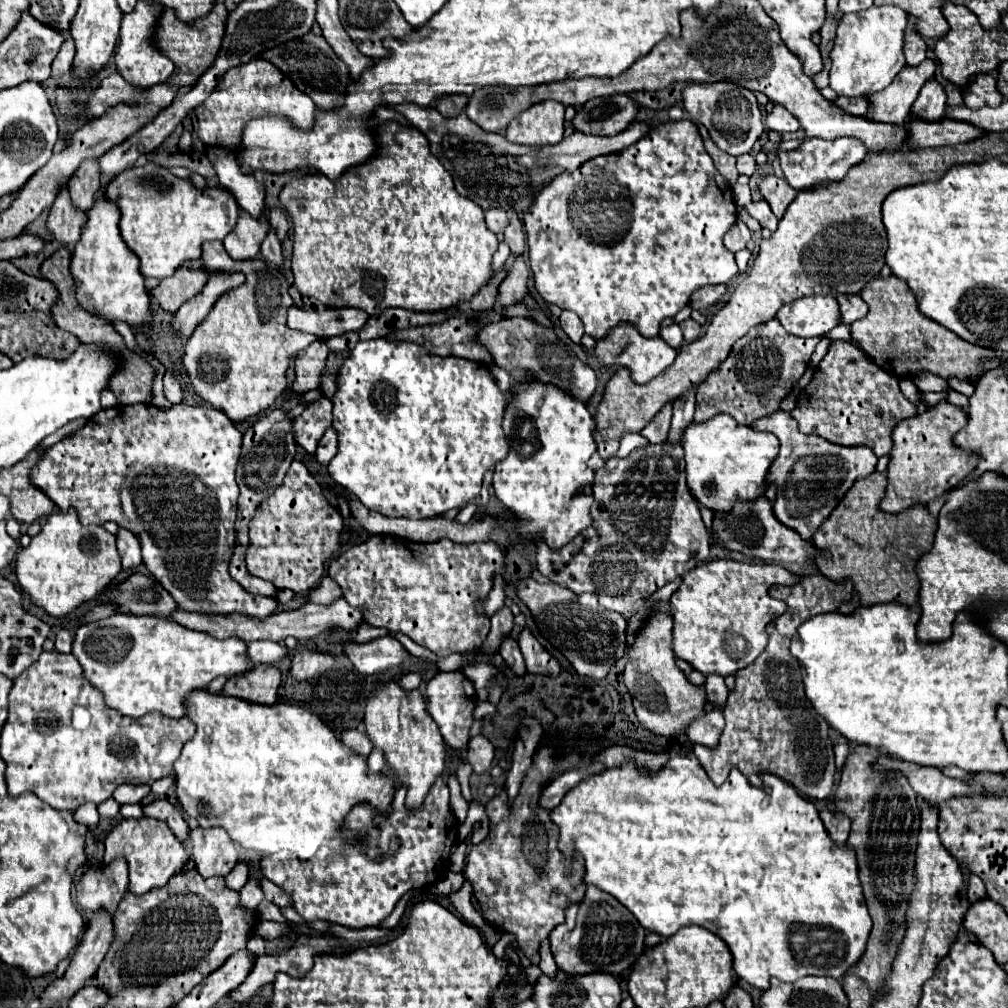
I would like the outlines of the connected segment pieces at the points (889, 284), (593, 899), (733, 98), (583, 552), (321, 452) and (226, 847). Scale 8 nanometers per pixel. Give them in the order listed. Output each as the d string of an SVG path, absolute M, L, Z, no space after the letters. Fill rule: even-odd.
M894 274L888 278L876 278L862 288L860 294L870 310L868 314L852 324L852 338L862 346L862 350L876 362L880 368L888 370L900 378L912 378L920 370L928 370L942 378L956 376L960 380L972 382L980 374L980 362L984 358L992 358L994 350L974 346L954 332L946 330L938 322L932 322L918 310L918 302L906 282L896 278Z
M588 886L582 902L568 906L564 924L558 924L550 932L550 944L558 968L568 974L608 972L620 976L630 970L636 962L636 956L644 952L644 934L646 930L626 906L622 906L608 892Z
M732 82L690 84L684 90L682 100L684 100L684 110L688 112L690 120L706 126L714 144L732 156L750 152L754 142L766 132L766 124L762 120L762 112L758 108L754 92L742 86L736 86Z
M680 442L650 444L628 458L608 458L606 464L596 470L592 496L592 528L580 532L574 542L558 552L542 542L536 546L538 570L552 582L566 584L566 588L576 594L594 592L604 608L628 614L658 588L708 560L710 534L706 532L700 510L686 488ZM664 446L668 446L668 456L664 456ZM666 458L668 472L660 472L662 460Z
M328 428L328 430L324 432L324 436L320 438L320 442L318 442L318 450L316 450L316 454L314 454L316 460L318 460L320 464L328 466L330 458L334 458L334 454L336 454L336 444L338 444L336 432L334 432L334 428Z
M222 828L190 830L190 844L198 872L204 878L226 876L236 864L236 844L230 842L230 836Z

